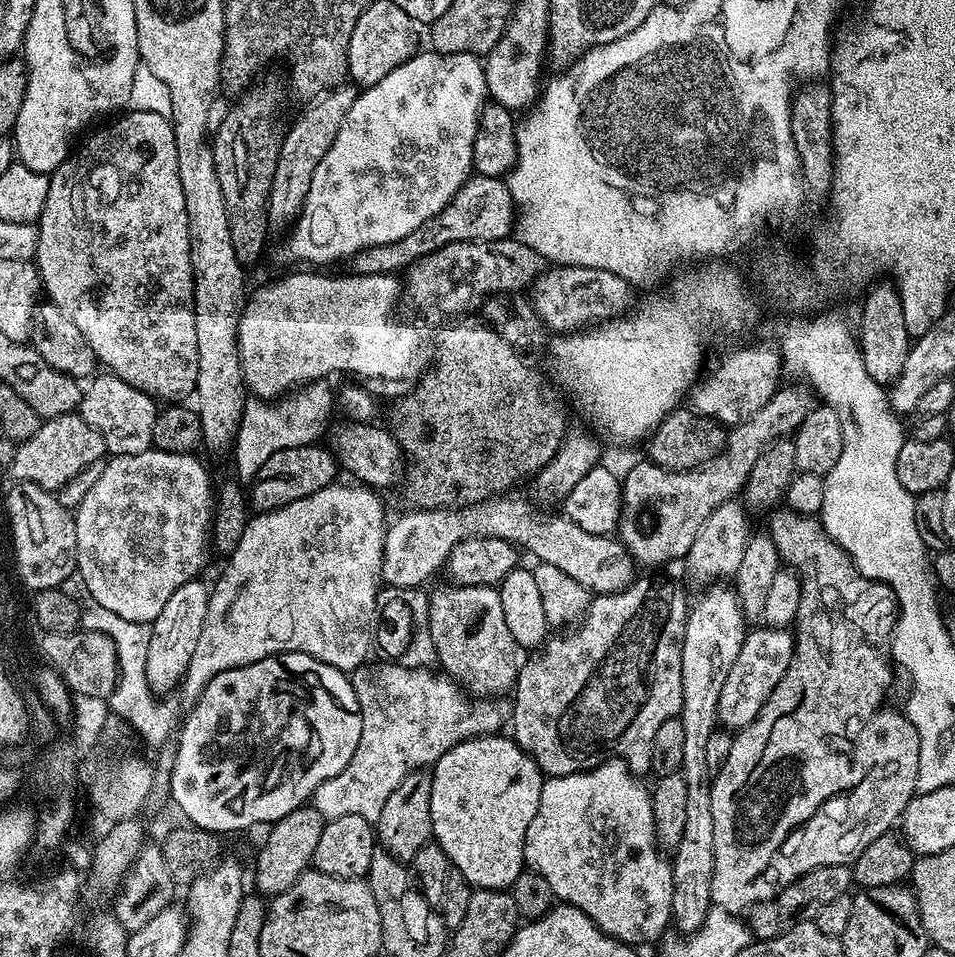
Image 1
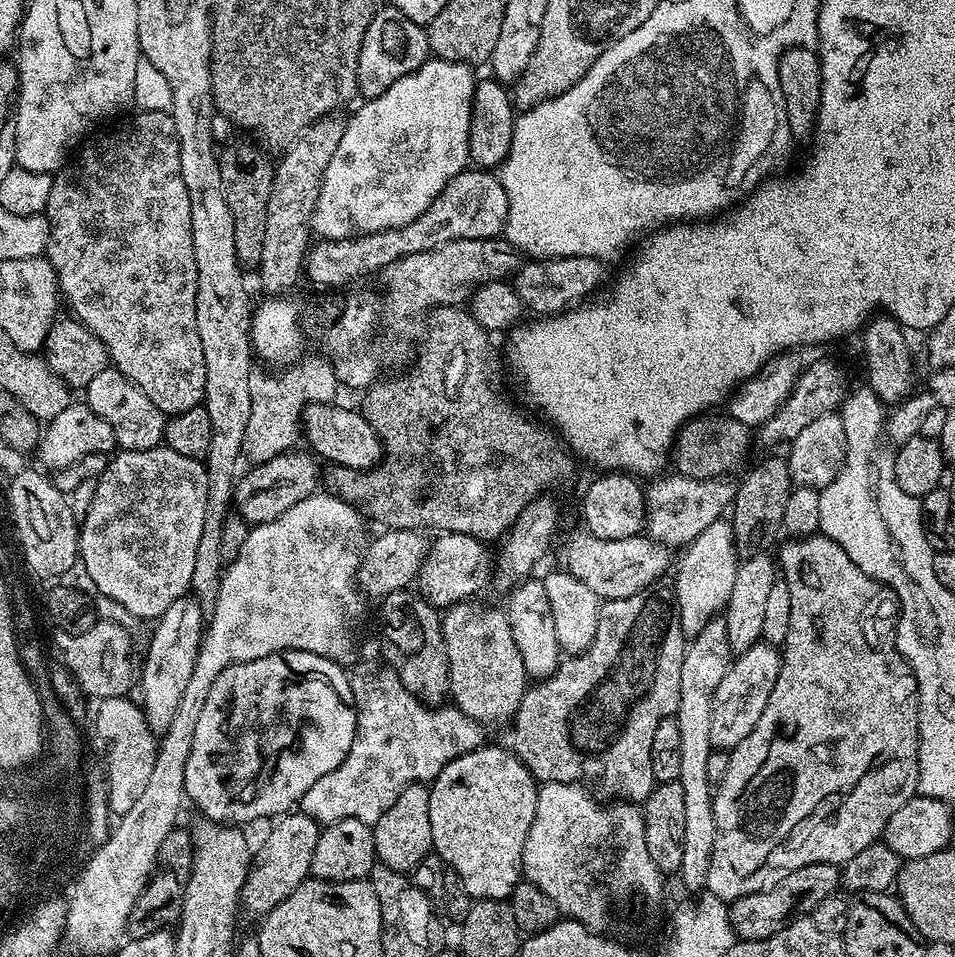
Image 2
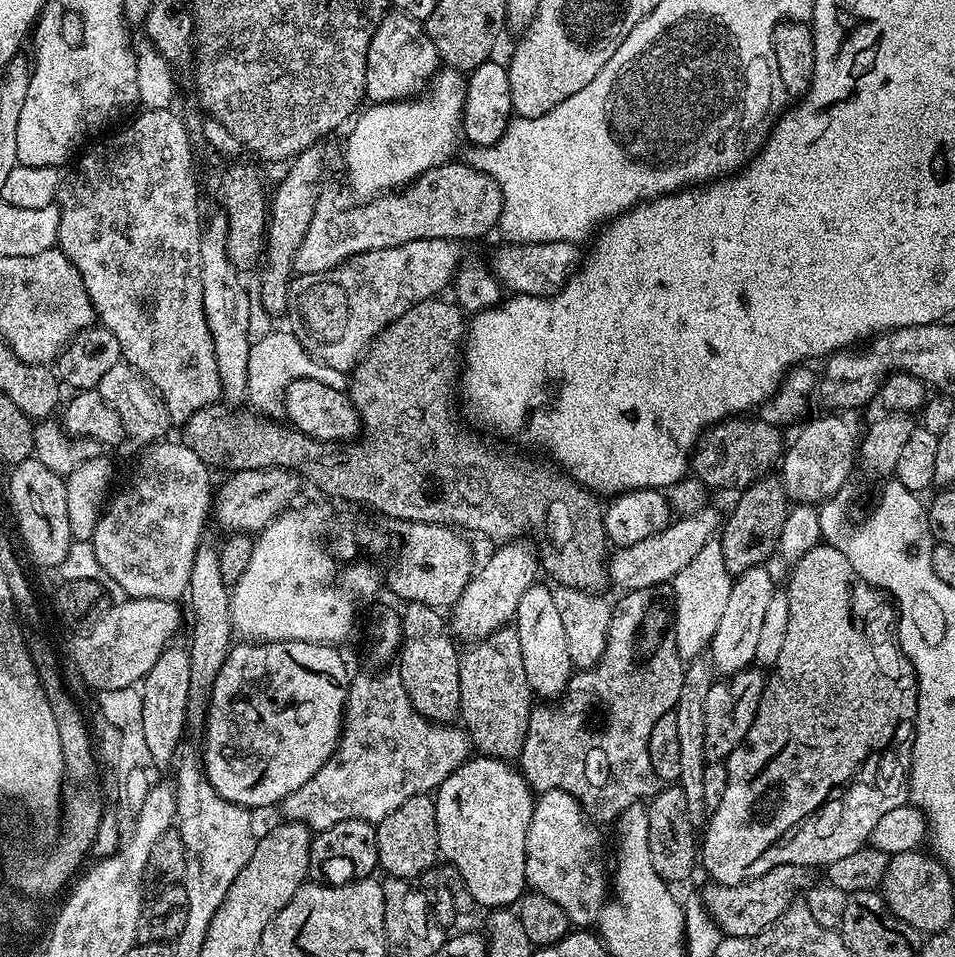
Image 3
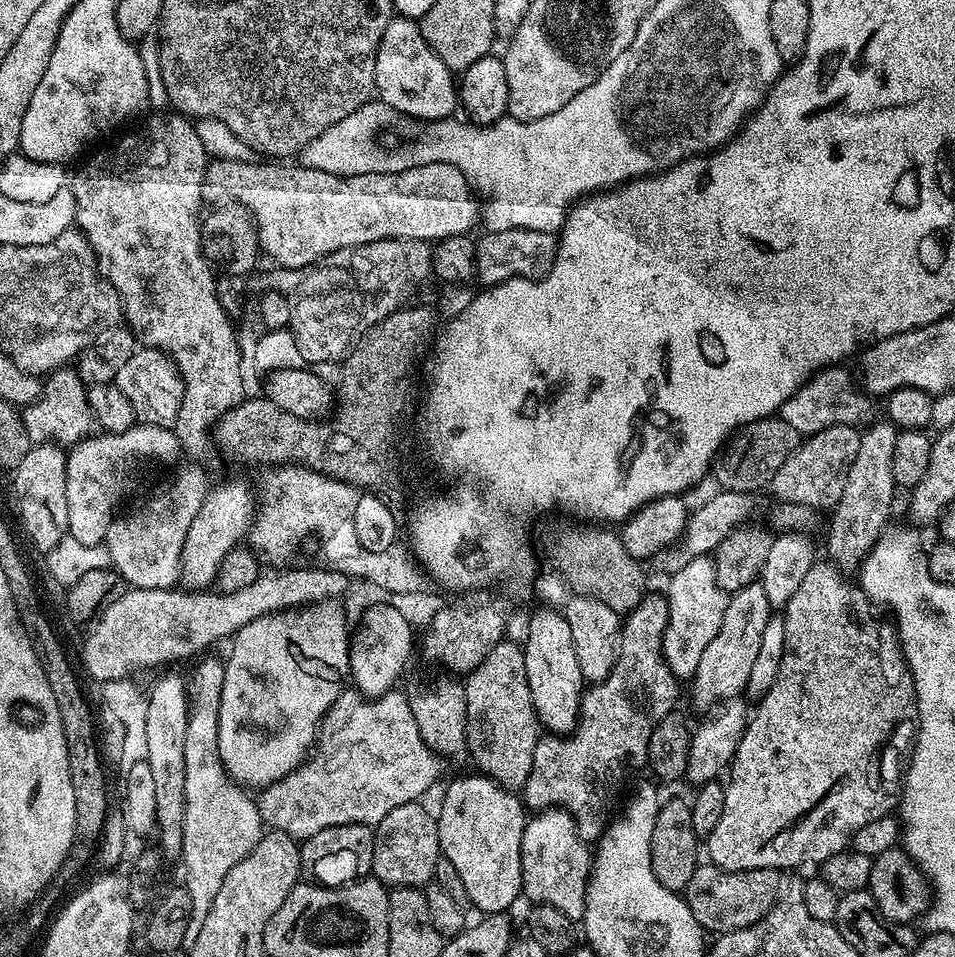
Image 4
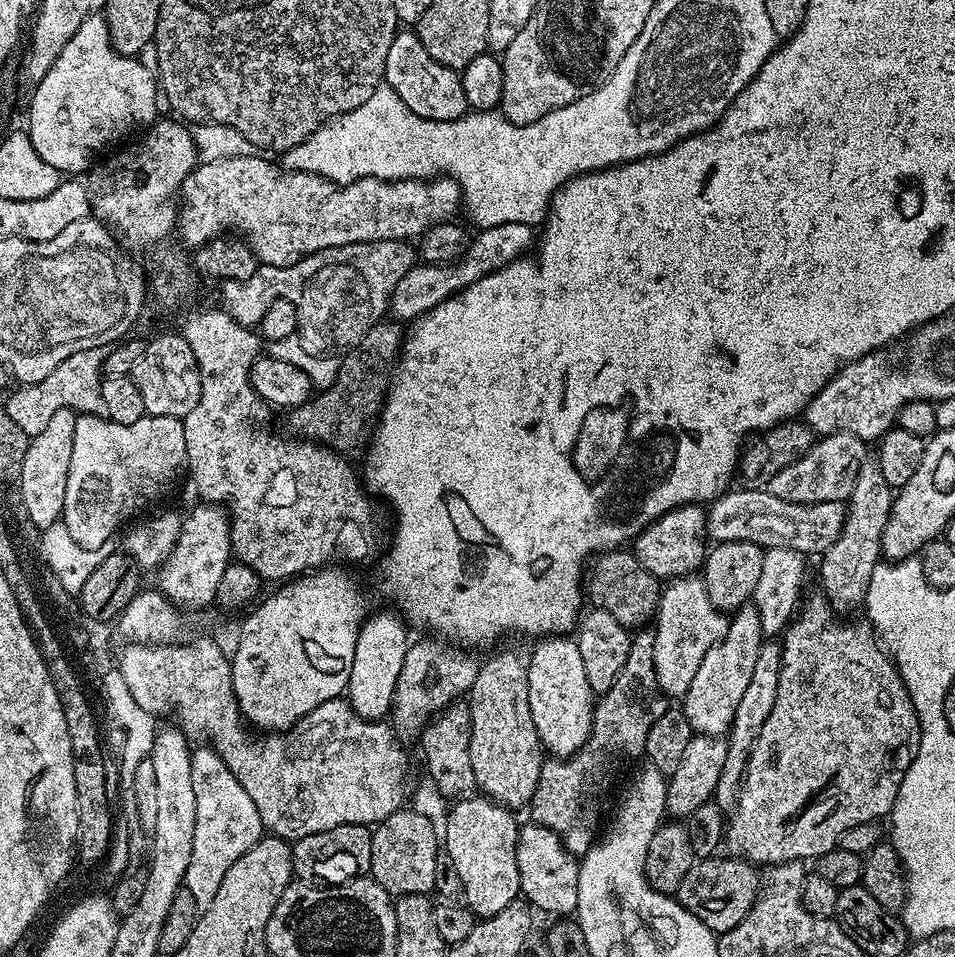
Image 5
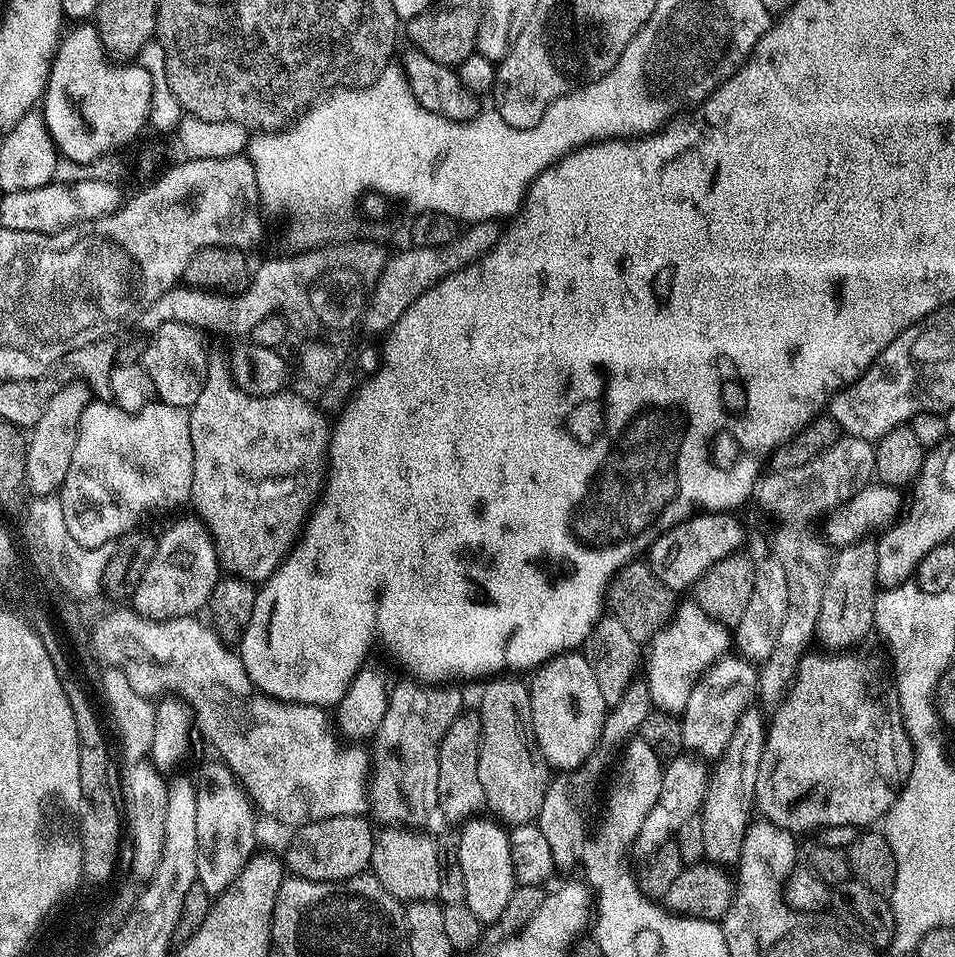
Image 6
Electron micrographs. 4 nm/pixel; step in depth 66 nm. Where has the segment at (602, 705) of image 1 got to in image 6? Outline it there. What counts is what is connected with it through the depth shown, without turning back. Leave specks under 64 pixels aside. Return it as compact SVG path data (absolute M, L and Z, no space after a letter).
M637 678L622 694L617 704L609 707L604 717L604 729L600 735L600 744L592 752L591 758L584 763L583 768L569 768L553 775L548 781L546 798L542 798L542 810L536 816L534 823L546 834L546 842L550 845L550 854L554 854L557 869L572 868L581 863L584 846L590 839L588 819L592 816L592 807L596 804L596 791L600 788L600 772L608 768L612 755L619 753L639 733L640 727L648 713L653 711L652 699L647 683Z

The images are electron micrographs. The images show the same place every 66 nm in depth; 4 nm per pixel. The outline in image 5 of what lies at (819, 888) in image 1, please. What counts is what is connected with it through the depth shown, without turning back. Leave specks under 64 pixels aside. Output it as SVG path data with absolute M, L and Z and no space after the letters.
M743 858L697 859L690 866L686 878L682 878L682 886L674 893L675 899L694 918L701 920L714 933L729 932L746 918L746 914L754 906L762 887L762 876L749 861Z

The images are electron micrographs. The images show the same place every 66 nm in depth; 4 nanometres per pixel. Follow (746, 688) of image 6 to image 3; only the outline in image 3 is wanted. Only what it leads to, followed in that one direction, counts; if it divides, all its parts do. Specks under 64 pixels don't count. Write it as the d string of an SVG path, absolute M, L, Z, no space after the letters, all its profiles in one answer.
M761 566L746 570L732 581L730 598L726 602L726 611L718 621L718 630L710 645L710 663L721 677L731 678L737 672L753 667L758 650L762 622L774 591L772 576L767 567Z

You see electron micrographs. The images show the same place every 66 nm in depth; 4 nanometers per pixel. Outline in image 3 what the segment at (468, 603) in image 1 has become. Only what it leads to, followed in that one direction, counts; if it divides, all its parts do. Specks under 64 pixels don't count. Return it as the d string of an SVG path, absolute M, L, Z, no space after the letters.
M512 626L502 627L485 640L465 648L468 649L463 649L460 658L459 719L467 731L473 749L479 755L495 756L505 762L515 761L524 745L528 719L534 707L534 693L530 682L526 682L526 666L522 662L522 646L518 642L516 629Z

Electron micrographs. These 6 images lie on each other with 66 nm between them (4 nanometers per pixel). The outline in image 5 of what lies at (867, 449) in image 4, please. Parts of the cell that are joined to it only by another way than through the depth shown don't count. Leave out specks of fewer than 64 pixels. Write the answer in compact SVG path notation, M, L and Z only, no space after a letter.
M865 459L864 465L858 470L856 485L852 495L846 501L846 515L844 525L834 542L822 554L824 560L820 564L820 580L824 583L822 589L833 609L840 614L859 609L864 603L868 587L870 586L870 574L874 574L876 565L881 563L882 530L886 530L888 515L892 509L894 490L882 478L882 470L875 459Z

